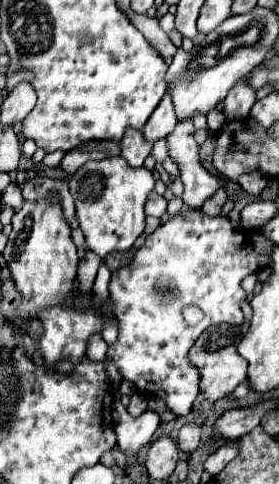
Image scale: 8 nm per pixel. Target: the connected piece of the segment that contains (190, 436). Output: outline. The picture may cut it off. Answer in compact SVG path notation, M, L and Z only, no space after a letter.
M184 424L178 434L178 446L184 452L194 452L202 442L202 426L200 424Z

